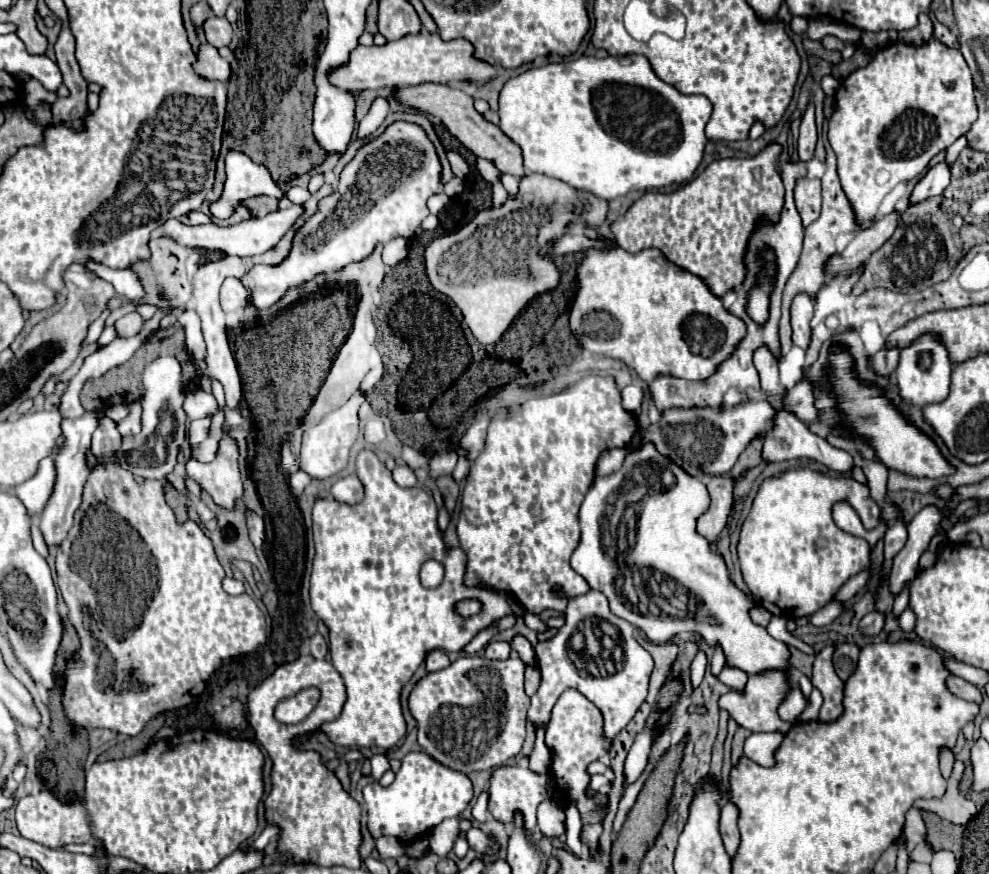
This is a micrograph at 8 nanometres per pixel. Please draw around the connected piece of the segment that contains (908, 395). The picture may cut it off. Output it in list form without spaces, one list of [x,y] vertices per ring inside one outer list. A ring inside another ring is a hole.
[[[926,332],[922,336],[918,336],[910,346],[906,346],[900,352],[900,364],[896,368],[896,380],[900,386],[900,396],[906,402],[912,402],[918,406],[924,406],[928,402],[942,402],[950,390],[952,366],[954,366],[954,362],[950,360],[950,354],[948,354],[948,350],[942,344],[938,334]]]

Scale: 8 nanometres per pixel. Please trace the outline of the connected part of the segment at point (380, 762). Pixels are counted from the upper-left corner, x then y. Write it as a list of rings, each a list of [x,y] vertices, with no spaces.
[[[374,754],[372,760],[370,760],[370,764],[372,764],[372,776],[374,776],[376,780],[380,780],[380,776],[382,776],[386,770],[390,770],[388,758],[386,758],[384,754]]]

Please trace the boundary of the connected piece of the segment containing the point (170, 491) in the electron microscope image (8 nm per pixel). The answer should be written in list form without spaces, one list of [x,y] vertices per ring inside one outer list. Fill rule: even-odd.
[[[164,482],[164,494],[166,494],[166,502],[172,506],[176,520],[178,522],[186,522],[188,520],[188,496],[186,492],[178,492],[170,482]]]

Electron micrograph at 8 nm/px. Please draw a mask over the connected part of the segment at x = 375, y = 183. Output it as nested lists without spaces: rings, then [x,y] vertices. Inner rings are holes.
[[[404,124],[398,128],[386,130],[380,138],[366,144],[358,150],[354,160],[342,170],[338,188],[332,196],[328,196],[320,204],[320,212],[316,216],[310,216],[308,222],[296,232],[294,246],[290,256],[280,266],[254,266],[244,278],[244,286],[252,288],[250,302],[254,302],[256,308],[268,308],[272,306],[290,286],[298,286],[310,278],[314,278],[320,272],[340,270],[342,266],[362,260],[370,254],[370,250],[376,246],[376,242],[390,240],[394,236],[414,236],[420,228],[420,222],[428,216],[426,200],[438,192],[438,178],[440,178],[440,162],[434,152],[434,146],[426,138],[424,130],[414,124]]]

